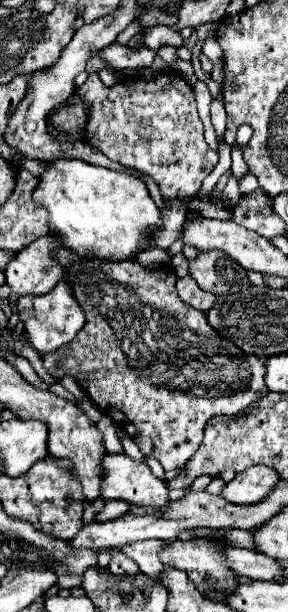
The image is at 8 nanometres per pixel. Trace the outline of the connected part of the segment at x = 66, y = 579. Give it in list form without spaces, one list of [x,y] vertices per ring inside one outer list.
[[[64,574],[58,578],[60,588],[76,588],[82,586],[82,574]]]

